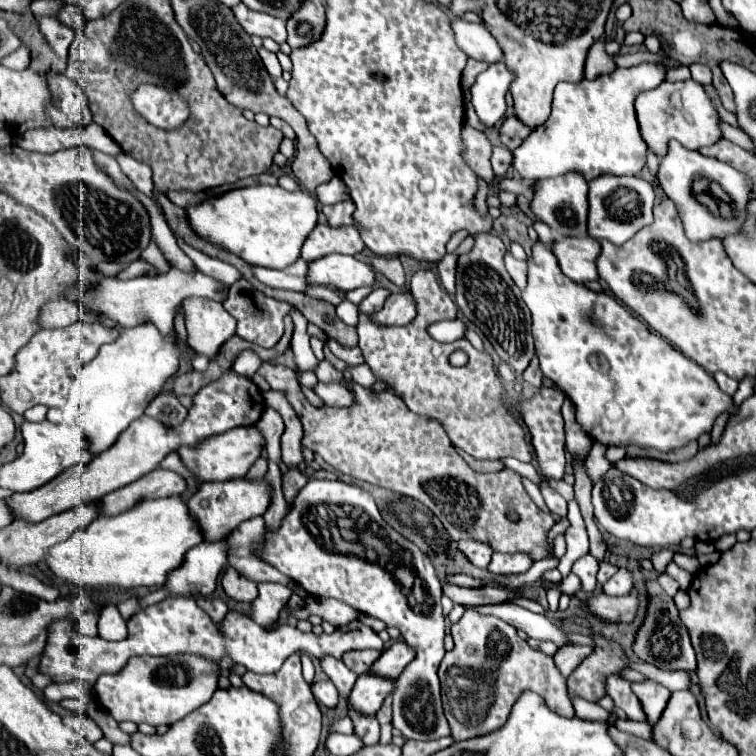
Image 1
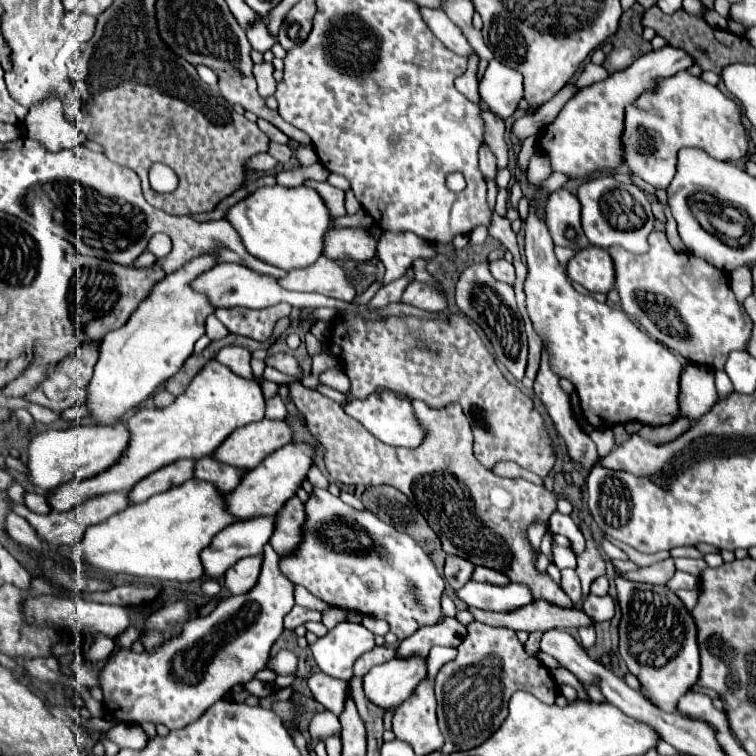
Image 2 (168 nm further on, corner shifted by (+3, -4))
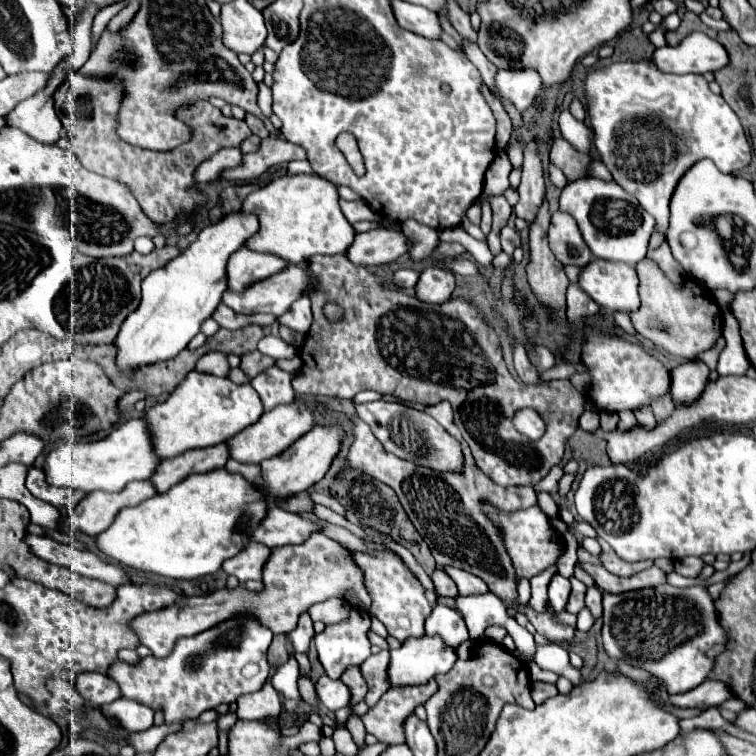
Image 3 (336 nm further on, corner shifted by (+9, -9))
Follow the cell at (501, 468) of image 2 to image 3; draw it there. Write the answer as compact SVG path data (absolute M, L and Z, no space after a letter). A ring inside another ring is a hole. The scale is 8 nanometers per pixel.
M538 492L538 506L540 506L550 518L556 518L556 516L558 516L558 506L556 506L556 502L550 498L550 494Z

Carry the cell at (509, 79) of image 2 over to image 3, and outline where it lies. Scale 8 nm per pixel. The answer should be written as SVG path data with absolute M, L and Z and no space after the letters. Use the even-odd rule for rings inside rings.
M498 70L494 76L494 96L510 102L516 110L526 110L540 92L540 78L534 70Z

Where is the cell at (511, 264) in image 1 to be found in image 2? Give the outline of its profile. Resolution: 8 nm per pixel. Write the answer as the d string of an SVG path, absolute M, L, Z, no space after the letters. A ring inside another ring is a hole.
M500 259L500 261L492 261L490 263L490 271L492 275L498 279L498 281L504 281L504 283L514 283L514 267L512 263L508 263L506 259Z

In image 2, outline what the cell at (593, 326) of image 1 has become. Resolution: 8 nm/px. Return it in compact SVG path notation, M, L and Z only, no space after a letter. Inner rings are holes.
M536 199L530 201L526 231L526 307L538 335L548 343L552 369L574 383L580 397L582 417L596 429L640 421L644 425L666 425L680 417L678 393L682 363L662 343L650 339L622 309L612 309L588 295L574 291L558 269L548 225L538 217Z

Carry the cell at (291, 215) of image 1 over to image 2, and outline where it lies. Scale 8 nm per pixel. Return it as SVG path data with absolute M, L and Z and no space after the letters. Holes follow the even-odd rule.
M300 185L300 187L260 187L240 203L236 203L226 219L242 237L246 249L274 265L290 271L312 265L324 251L324 237L332 227L332 215L324 203L324 199L316 193L316 189Z

